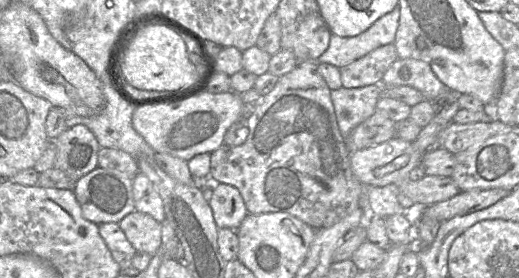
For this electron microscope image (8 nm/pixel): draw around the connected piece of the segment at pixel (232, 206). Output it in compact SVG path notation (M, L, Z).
M220 183L213 190L209 205L218 228L236 230L248 215L239 190L228 184Z

